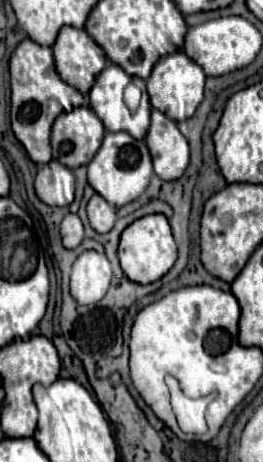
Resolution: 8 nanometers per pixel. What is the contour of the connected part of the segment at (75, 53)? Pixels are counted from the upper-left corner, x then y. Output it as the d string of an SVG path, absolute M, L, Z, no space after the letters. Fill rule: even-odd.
M62 27L56 43L52 45L54 65L58 75L80 93L88 93L96 75L104 69L104 51L94 39L76 27Z

